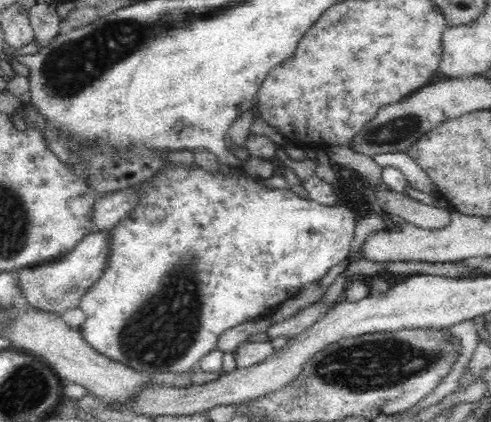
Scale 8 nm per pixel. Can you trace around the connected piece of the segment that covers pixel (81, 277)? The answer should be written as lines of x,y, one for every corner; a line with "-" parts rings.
95,230
86,234
72,250
58,259
35,267
22,267
15,270
16,287
22,295
23,301
37,310
50,313
63,313
79,308
82,296
88,288
103,274
104,264
107,262
107,242
109,231

